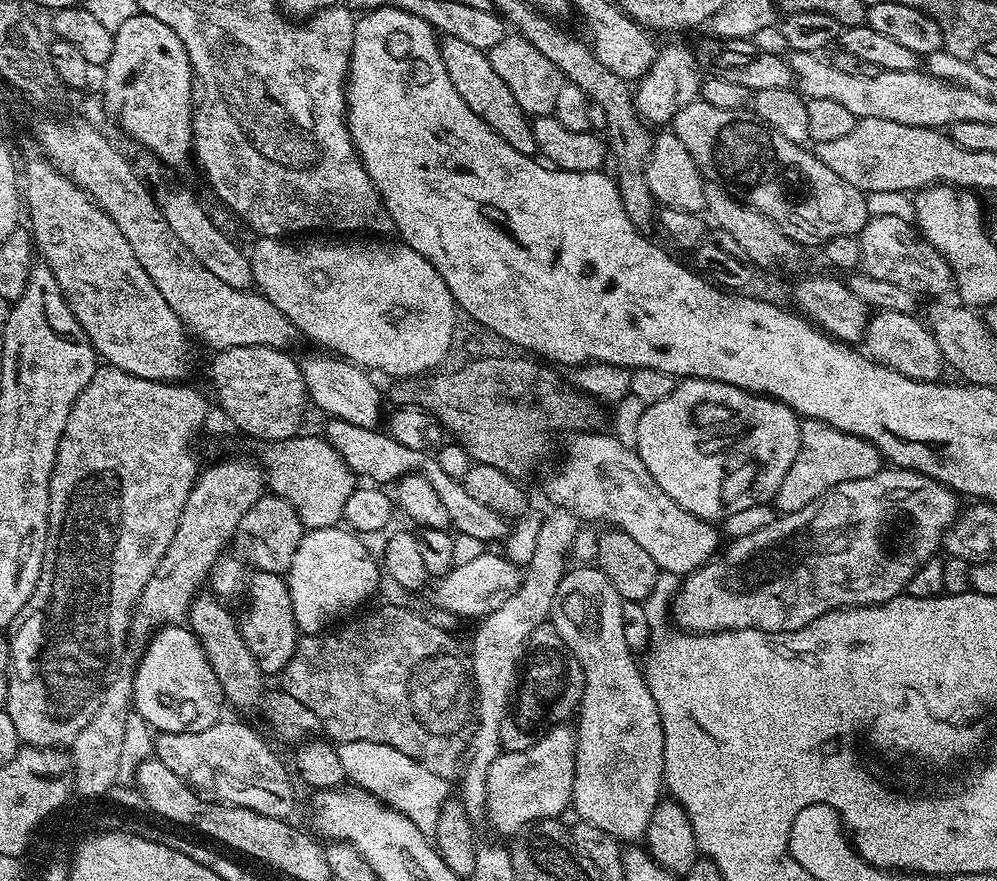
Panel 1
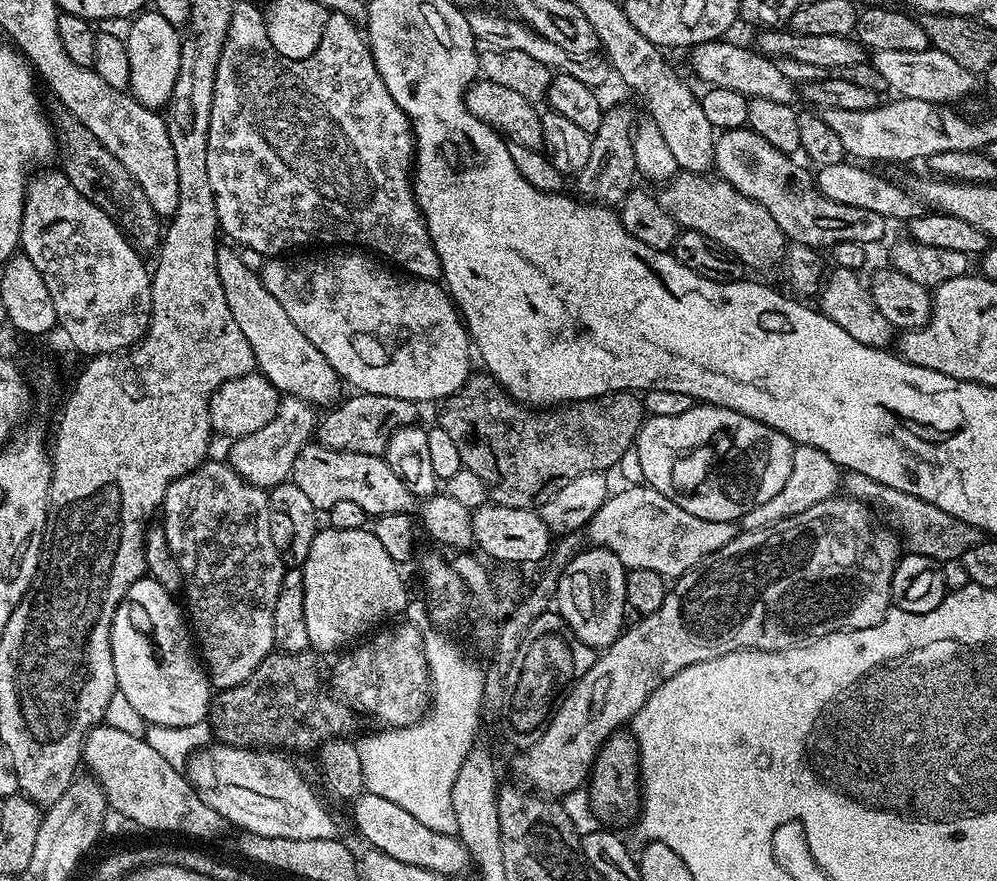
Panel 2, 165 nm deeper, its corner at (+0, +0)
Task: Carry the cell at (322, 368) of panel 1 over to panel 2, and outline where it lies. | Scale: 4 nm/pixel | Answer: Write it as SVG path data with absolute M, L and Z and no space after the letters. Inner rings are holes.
M220 246L217 250L218 275L221 278L222 290L226 304L234 320L238 322L239 329L246 334L256 360L255 367L260 375L269 380L275 386L277 392L284 396L296 396L300 400L313 406L332 406L341 399L340 387L342 381L340 375L326 362L322 350L294 326L294 321L282 310L278 298L266 290L266 286L260 281L259 271L251 268L242 257L241 253L232 246Z

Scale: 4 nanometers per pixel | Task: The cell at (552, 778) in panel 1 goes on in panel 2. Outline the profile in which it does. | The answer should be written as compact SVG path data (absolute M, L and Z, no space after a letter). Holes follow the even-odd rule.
M840 494L831 496L828 500L818 502L818 506L810 506L810 510L802 510L802 514L794 514L794 518L774 522L770 526L753 532L741 531L733 540L726 542L722 550L714 550L714 554L702 558L702 562L695 564L690 571L675 577L662 606L658 606L658 610L654 610L649 616L641 616L636 623L627 625L618 639L597 655L594 666L590 666L586 674L582 674L582 678L568 689L560 702L560 707L553 714L552 721L548 723L547 730L542 734L542 738L538 738L538 742L534 742L530 747L515 753L517 756L512 760L512 772L521 780L517 781L525 789L549 798L563 798L572 792L581 791L587 785L588 777L592 775L592 764L596 761L596 755L600 753L600 747L605 741L612 736L613 732L623 729L632 717L638 714L638 710L642 710L646 698L650 698L650 694L654 694L654 690L658 690L662 682L674 678L674 674L678 674L678 670L686 670L686 666L694 666L698 662L710 662L710 658L722 658L722 654L730 654L743 648L753 648L763 652L781 652L787 648L801 647L808 641L817 640L826 634L849 632L855 628L869 628L882 622L882 618L886 618L886 614L892 608L890 582L894 578L896 563L902 555L902 541L895 531L887 527L886 529L879 528L872 521L872 516L868 511L870 511L869 505L863 500L845 498Z

